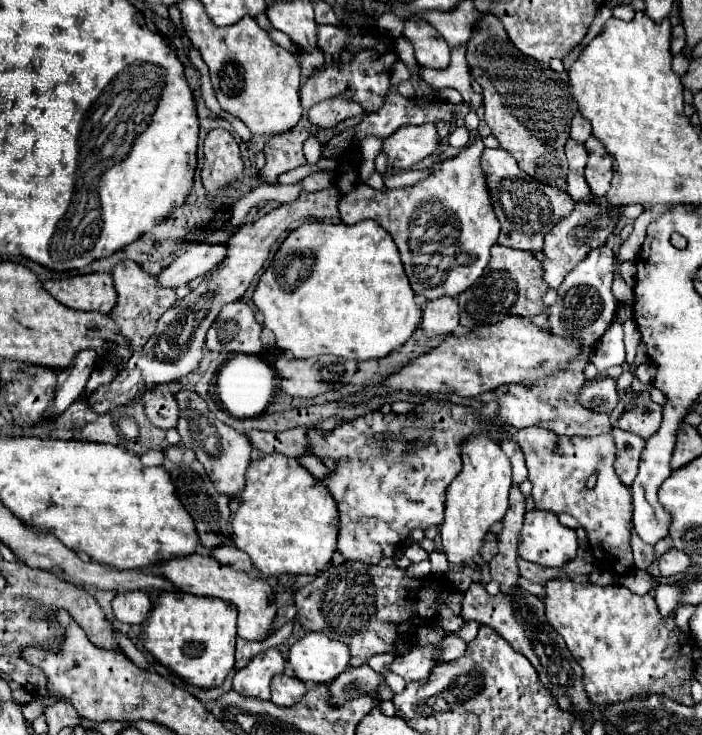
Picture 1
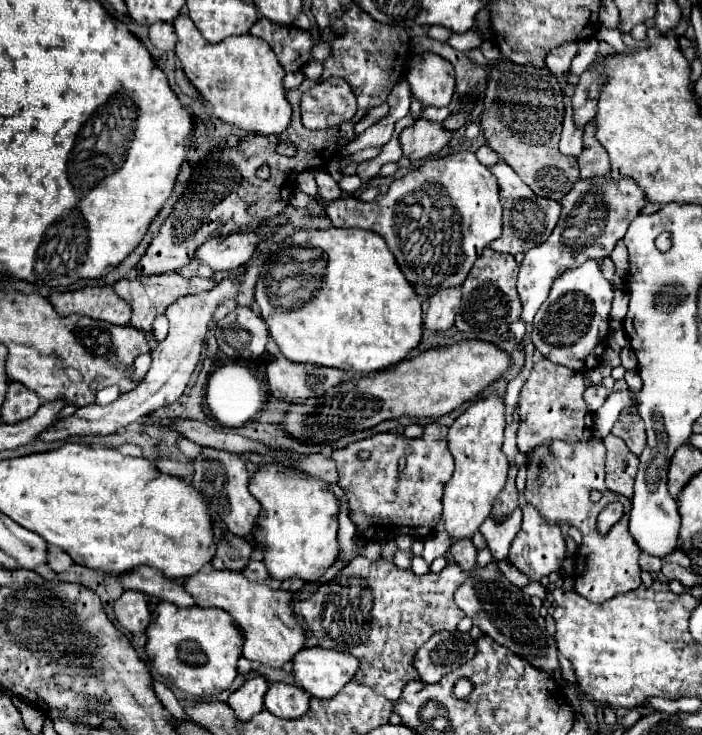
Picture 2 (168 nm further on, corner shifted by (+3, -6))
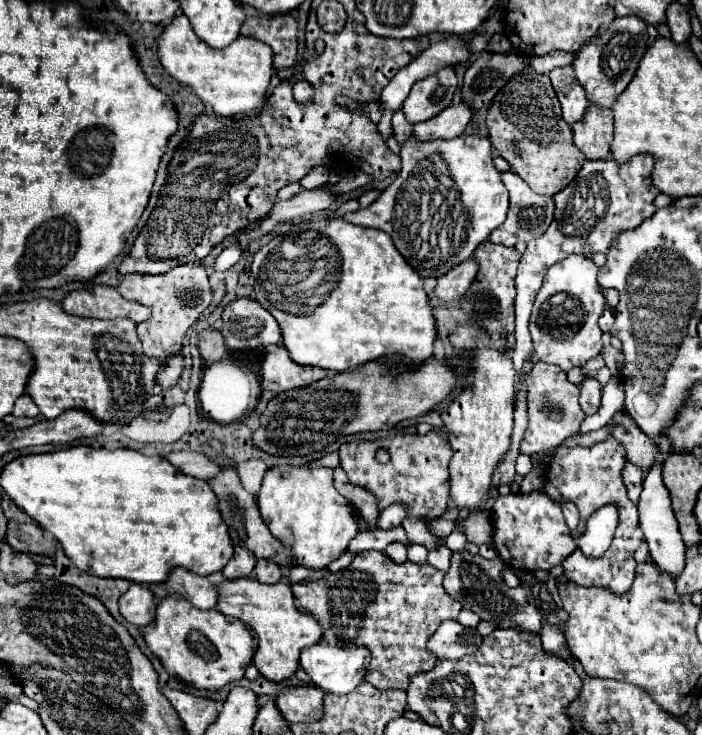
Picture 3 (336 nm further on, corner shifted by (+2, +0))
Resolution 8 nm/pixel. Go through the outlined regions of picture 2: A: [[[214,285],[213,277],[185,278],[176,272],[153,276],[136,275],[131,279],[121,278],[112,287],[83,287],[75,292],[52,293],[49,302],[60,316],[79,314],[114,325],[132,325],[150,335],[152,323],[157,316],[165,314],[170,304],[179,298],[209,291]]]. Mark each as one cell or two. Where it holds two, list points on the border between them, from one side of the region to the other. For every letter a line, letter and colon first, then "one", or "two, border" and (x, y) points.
A: two, border (112, 287), (130, 306), (129, 324)

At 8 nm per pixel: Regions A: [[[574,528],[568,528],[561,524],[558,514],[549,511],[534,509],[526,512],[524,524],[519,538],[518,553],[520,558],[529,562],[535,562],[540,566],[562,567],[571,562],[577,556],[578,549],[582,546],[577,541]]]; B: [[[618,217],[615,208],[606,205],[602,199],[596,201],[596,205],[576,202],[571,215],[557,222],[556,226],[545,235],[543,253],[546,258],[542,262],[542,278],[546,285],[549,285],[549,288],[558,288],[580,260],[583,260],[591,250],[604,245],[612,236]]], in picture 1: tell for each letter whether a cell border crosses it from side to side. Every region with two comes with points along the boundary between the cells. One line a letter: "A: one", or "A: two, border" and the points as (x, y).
A: one
B: one

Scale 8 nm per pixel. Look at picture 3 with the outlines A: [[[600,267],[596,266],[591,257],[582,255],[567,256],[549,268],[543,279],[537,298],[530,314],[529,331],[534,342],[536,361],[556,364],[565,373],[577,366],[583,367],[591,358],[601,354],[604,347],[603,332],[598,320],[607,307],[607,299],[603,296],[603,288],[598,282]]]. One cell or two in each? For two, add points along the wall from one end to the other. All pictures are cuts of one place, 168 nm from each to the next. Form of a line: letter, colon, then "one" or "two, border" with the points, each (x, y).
A: one

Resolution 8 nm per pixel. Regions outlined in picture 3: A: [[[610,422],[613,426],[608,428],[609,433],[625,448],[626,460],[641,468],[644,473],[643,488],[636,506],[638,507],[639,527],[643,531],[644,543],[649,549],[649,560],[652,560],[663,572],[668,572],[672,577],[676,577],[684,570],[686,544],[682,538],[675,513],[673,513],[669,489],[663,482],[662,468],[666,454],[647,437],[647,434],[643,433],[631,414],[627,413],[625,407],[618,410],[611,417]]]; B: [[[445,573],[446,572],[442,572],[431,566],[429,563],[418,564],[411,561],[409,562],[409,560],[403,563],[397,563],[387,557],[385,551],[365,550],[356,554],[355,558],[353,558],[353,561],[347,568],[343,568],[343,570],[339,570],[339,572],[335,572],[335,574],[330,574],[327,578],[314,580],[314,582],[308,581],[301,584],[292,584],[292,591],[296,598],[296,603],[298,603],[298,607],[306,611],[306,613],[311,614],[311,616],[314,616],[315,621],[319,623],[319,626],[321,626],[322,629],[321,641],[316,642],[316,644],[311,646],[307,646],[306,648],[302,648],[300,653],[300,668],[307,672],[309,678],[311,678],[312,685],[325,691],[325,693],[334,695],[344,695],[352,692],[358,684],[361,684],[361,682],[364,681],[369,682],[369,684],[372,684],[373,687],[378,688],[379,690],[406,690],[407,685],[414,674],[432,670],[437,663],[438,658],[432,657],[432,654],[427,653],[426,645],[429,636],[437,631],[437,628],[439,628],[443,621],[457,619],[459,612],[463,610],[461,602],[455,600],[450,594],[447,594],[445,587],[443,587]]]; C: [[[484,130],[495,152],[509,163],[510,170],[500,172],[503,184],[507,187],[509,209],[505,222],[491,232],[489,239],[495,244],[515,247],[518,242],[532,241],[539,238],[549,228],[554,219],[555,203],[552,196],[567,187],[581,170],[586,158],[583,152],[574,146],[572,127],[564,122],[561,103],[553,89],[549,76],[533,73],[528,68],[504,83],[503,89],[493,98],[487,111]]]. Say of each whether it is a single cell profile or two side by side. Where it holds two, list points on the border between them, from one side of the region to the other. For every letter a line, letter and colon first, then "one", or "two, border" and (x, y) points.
A: two, border (656, 446), (654, 461), (644, 473)
B: two, border (321, 641), (340, 647), (364, 647), (370, 654), (369, 663), (363, 677), (364, 680)
C: two, border (510, 169), (536, 193), (551, 197)

